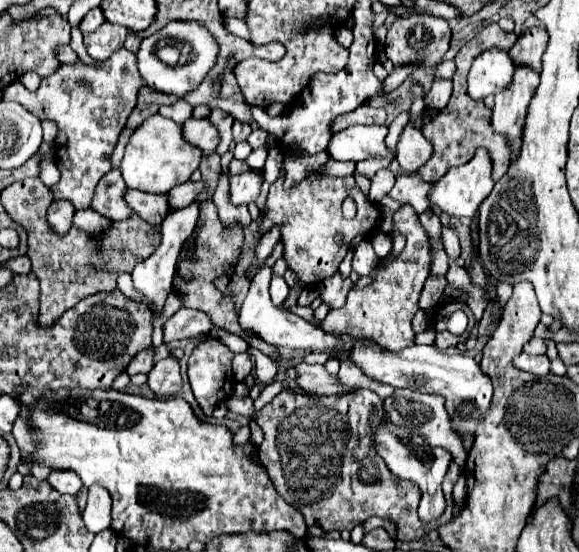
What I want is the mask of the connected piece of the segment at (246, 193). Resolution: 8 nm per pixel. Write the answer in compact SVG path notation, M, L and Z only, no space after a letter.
M229 173L229 201L231 205L249 205L259 197L261 189L261 175L257 173L241 173L241 175L231 175Z

